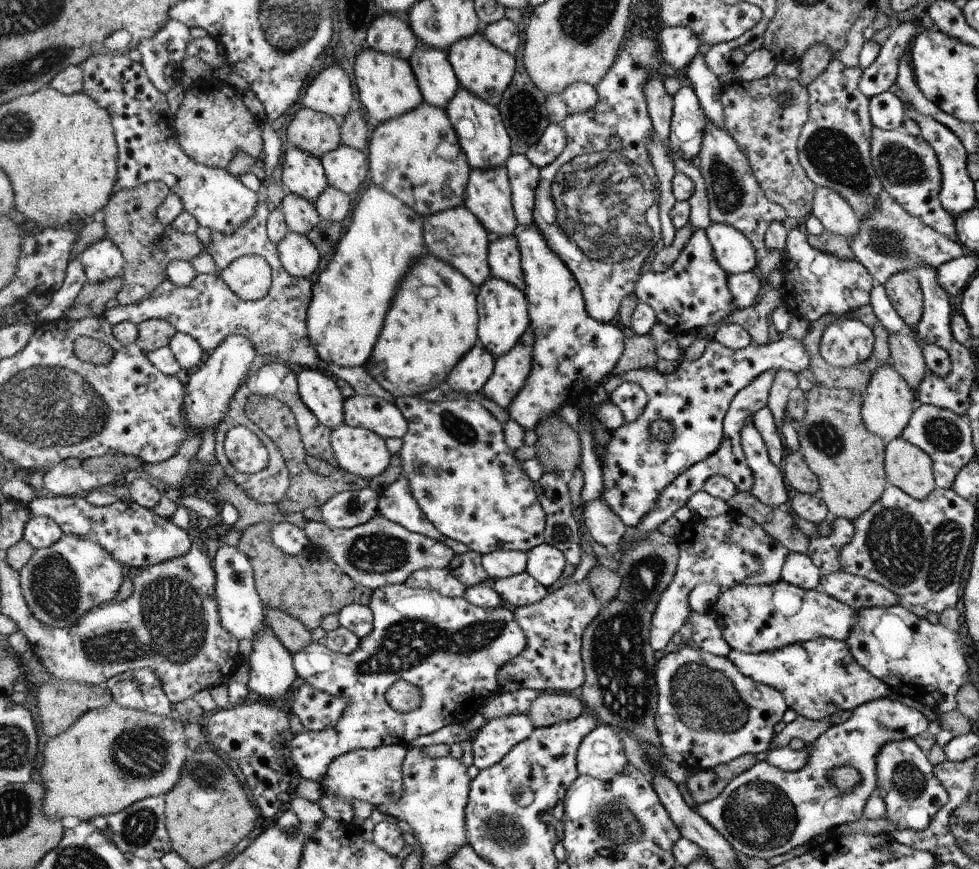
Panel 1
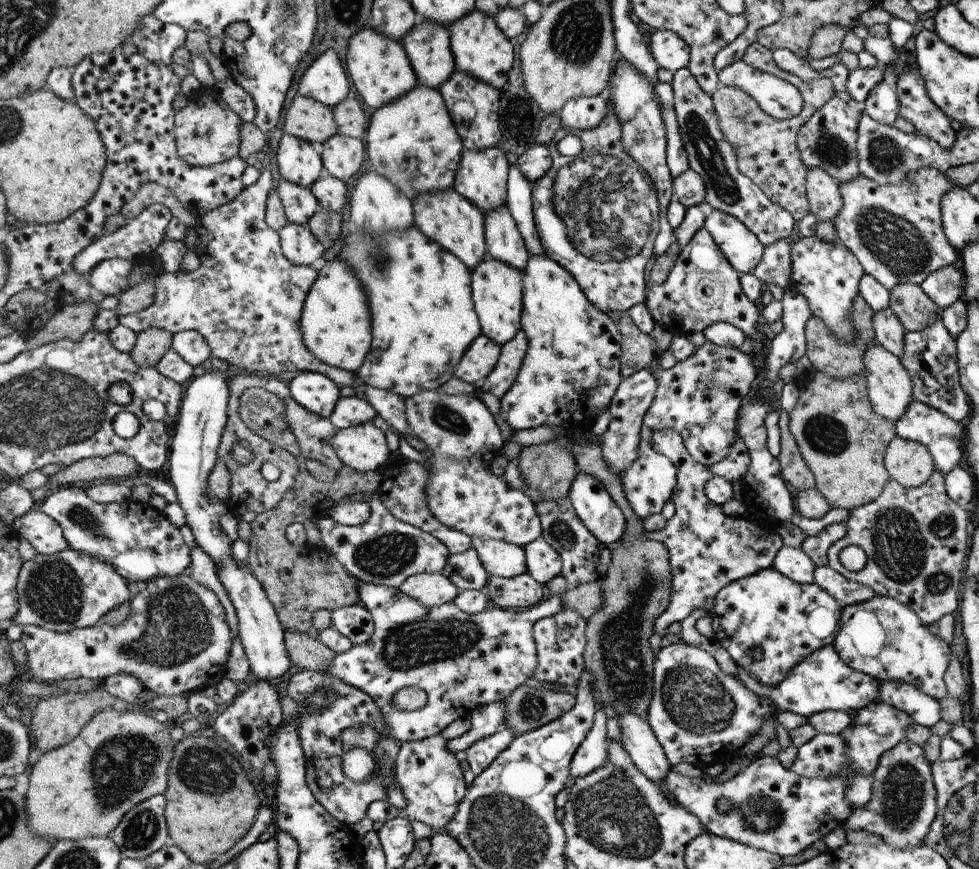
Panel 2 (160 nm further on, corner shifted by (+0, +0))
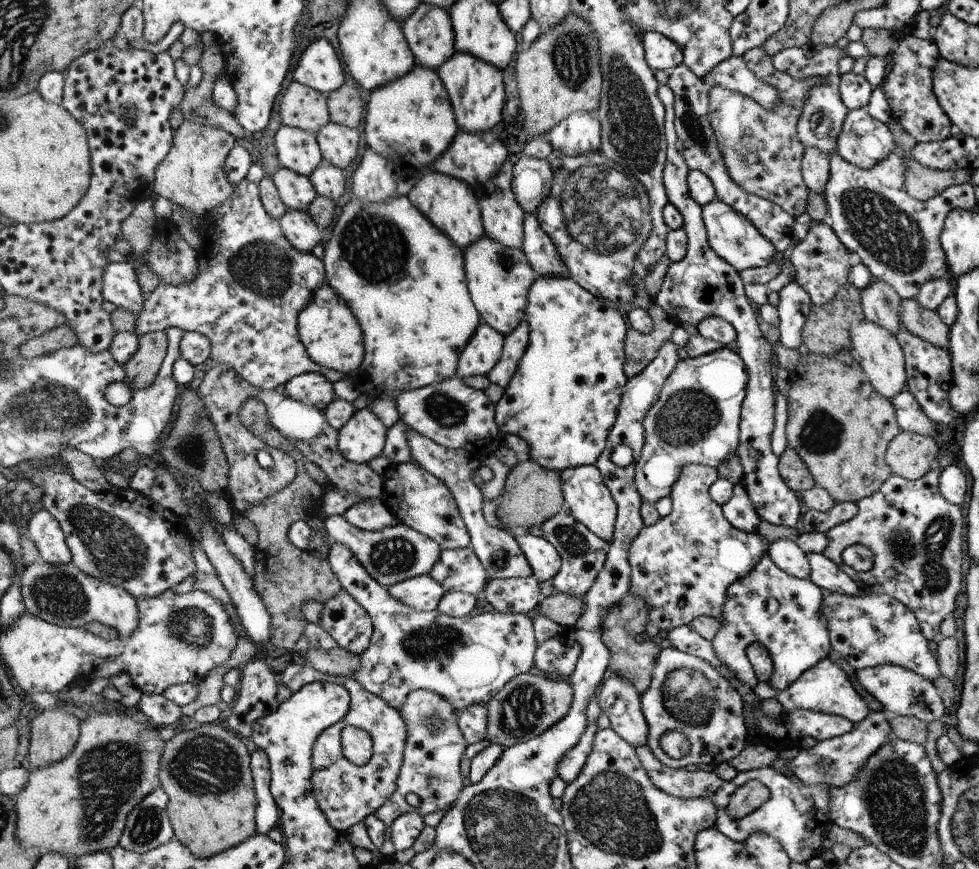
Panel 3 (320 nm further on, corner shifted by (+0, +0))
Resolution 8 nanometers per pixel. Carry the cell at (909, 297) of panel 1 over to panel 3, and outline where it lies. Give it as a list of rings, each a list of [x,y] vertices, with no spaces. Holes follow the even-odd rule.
[[[915,298],[904,299],[903,323],[905,330],[938,348],[946,349],[950,346],[951,328],[944,323],[939,313],[925,309]]]

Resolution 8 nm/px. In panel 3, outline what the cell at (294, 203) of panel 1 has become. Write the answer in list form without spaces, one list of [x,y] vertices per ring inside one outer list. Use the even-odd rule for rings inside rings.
[[[280,166],[271,179],[288,209],[307,211],[308,205],[317,195],[310,178],[292,169]]]

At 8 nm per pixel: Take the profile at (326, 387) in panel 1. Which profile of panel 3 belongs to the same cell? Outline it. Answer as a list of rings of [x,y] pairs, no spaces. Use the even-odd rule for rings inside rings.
[[[305,372],[285,384],[285,390],[294,400],[325,410],[335,399],[334,385],[321,372]]]

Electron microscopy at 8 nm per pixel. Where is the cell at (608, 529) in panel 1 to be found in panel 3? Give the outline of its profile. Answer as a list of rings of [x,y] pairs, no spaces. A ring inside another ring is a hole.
[[[594,464],[559,471],[559,476],[562,477],[565,508],[579,523],[603,541],[611,544],[616,531],[615,523],[618,522],[618,505],[612,496],[611,489],[607,487],[603,473]]]

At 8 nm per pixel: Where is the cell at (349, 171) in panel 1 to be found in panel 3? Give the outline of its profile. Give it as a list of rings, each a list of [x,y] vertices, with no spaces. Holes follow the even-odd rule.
[[[331,122],[320,128],[315,136],[318,138],[324,159],[344,171],[345,168],[350,168],[354,158],[358,156],[360,134],[356,130]]]

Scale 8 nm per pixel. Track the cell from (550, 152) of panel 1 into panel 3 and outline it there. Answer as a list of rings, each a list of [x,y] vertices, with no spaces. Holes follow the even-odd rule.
[[[522,155],[516,162],[514,191],[525,213],[535,214],[550,194],[554,175],[547,159]]]

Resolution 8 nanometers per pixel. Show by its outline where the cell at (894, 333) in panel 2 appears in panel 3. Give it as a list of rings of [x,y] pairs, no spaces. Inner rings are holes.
[[[872,278],[871,283],[860,292],[865,318],[882,325],[895,335],[900,326],[900,295],[885,280]]]

